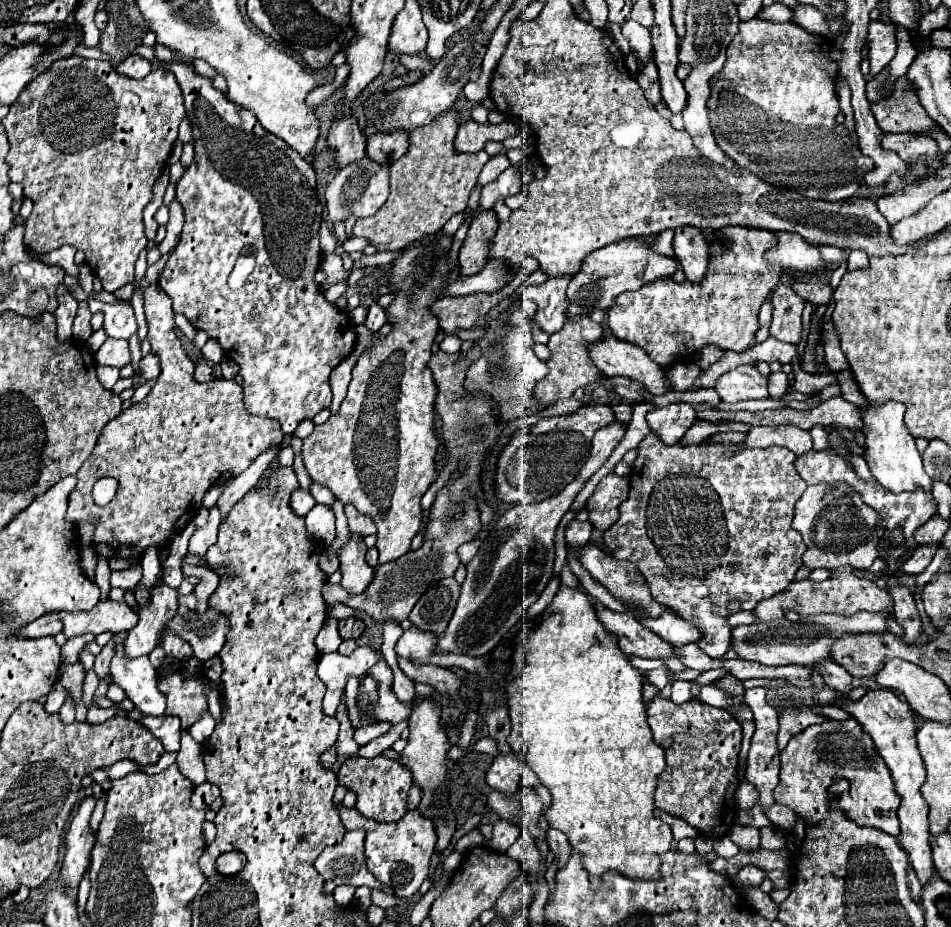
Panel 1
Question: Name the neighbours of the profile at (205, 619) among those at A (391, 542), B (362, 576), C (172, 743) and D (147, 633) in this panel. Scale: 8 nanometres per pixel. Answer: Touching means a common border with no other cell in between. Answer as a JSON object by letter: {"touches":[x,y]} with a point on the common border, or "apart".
{"A":"apart","B":"apart","C":"apart","D":{"touches":[164,626]}}

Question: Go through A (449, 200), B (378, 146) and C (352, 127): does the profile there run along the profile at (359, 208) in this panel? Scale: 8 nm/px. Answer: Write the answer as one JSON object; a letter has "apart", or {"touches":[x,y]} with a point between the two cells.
{"A":{"touches":[387,197]},"B":{"touches":[375,160]},"C":{"touches":[352,162]}}

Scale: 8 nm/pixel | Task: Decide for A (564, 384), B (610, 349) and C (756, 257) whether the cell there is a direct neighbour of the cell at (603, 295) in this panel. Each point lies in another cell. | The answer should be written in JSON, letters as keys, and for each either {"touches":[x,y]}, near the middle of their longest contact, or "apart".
{"A":{"touches":[578,317]},"B":"apart","C":{"touches":[636,290]}}

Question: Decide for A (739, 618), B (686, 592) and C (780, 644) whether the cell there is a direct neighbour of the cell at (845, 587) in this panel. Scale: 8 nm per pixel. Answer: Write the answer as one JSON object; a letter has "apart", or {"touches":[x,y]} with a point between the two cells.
{"A":{"touches":[755,615]},"B":{"touches":[772,596]},"C":{"touches":[852,614]}}

